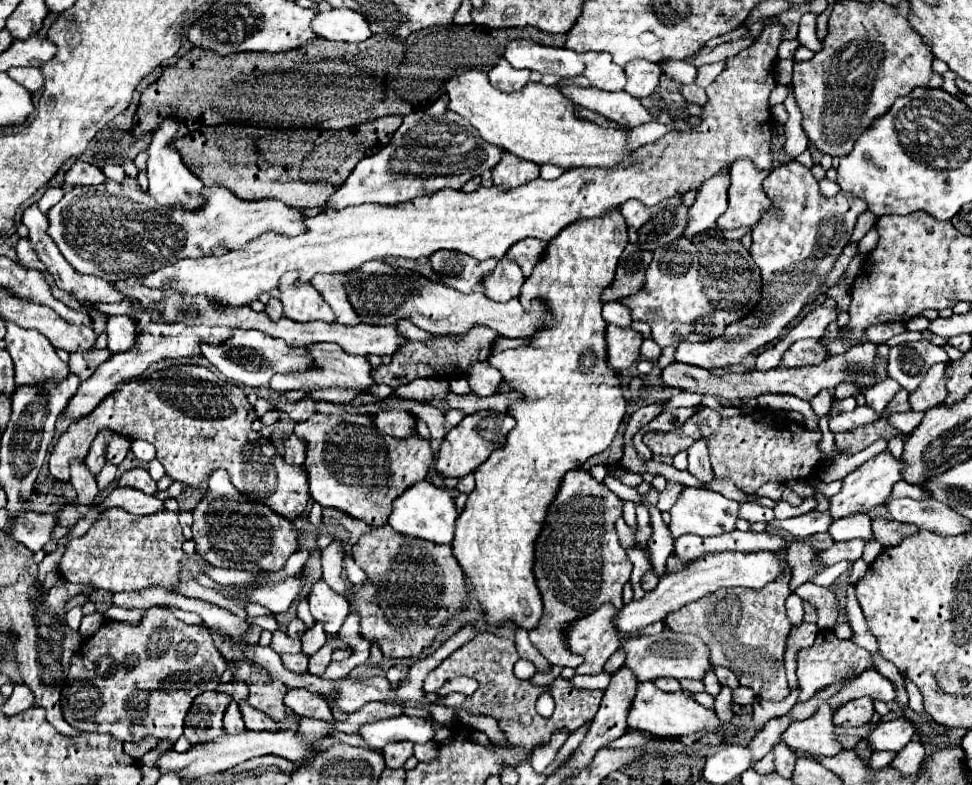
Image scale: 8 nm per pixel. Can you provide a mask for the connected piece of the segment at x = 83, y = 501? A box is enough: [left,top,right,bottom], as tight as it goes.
[69,461,99,517]

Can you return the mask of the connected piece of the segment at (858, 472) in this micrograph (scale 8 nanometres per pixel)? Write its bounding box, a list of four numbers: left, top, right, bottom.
[831,449,907,519]

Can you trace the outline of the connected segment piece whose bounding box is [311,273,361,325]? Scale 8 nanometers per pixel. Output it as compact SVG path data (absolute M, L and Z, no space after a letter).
M335 273L335 275L315 275L311 285L321 293L321 297L331 305L335 317L343 325L359 325L359 315L349 303L347 285L351 283L349 273Z

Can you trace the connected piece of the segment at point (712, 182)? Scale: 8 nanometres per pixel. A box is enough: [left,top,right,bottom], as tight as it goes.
[683,169,729,237]

